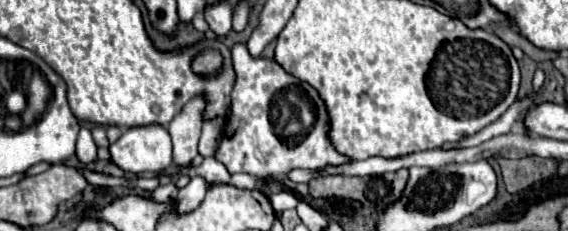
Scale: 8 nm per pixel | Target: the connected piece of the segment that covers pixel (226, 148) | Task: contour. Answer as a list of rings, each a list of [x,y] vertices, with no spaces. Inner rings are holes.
[[[237,43],[231,51],[237,79],[231,91],[231,113],[223,127],[221,143],[215,153],[215,159],[223,163],[229,173],[249,173],[257,179],[283,181],[287,179],[291,169],[325,169],[329,165],[343,165],[351,161],[349,157],[337,153],[329,139],[329,113],[317,89],[289,75],[275,59],[253,57],[245,43]],[[303,107],[309,107],[309,111],[313,111],[315,121],[311,127],[307,127],[305,135],[291,139],[289,143],[287,139],[283,139],[285,133],[277,133],[279,125],[275,123],[273,115],[287,109],[287,113],[297,115],[297,121],[301,121],[299,111],[303,111]]]

